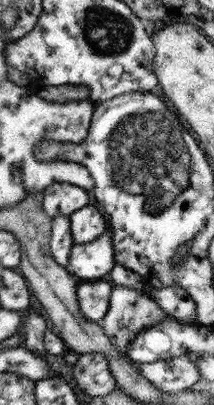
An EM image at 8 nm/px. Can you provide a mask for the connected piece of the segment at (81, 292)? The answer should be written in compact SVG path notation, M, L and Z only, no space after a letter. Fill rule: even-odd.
M107 278L81 281L78 284L78 305L86 319L101 321L109 308L113 285Z

